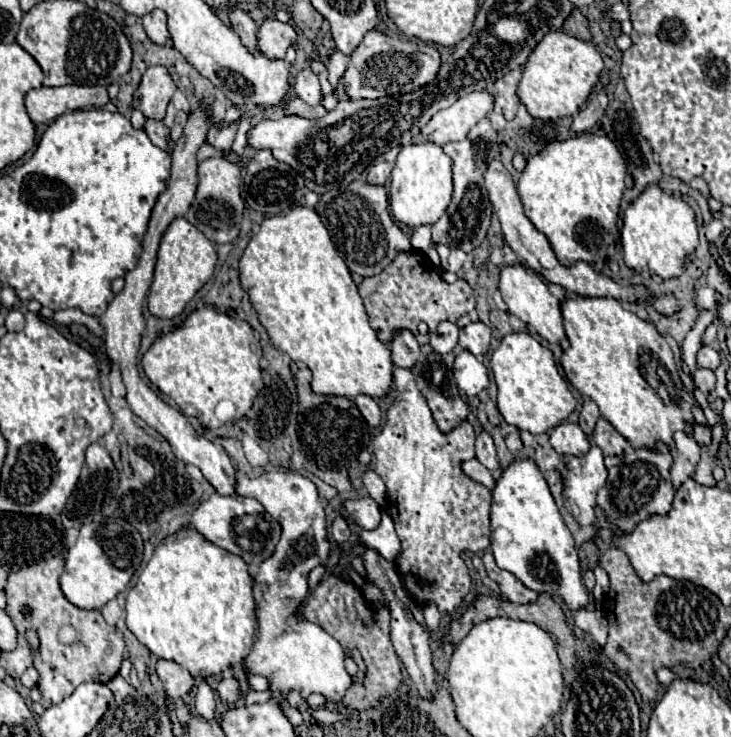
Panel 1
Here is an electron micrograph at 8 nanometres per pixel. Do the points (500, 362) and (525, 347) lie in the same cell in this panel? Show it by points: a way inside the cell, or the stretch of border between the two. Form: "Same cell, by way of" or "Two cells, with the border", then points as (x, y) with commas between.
Same cell, by way of (513, 355)

